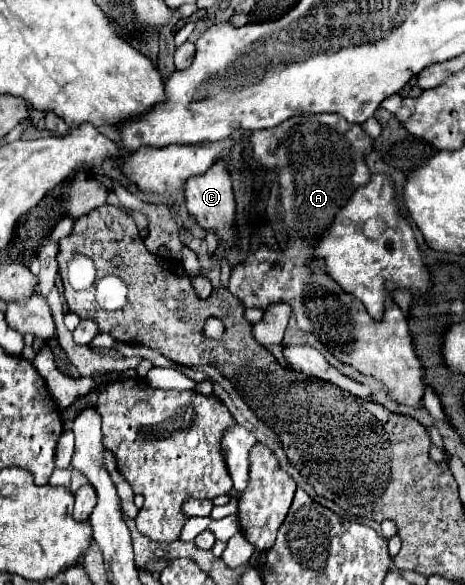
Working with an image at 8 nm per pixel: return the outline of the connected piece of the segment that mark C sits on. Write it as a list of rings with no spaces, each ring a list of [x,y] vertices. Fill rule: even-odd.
[[[214,161],[214,165],[196,177],[190,177],[184,185],[184,197],[186,197],[186,207],[190,211],[190,215],[194,215],[198,219],[198,225],[208,229],[208,231],[218,231],[220,235],[220,245],[224,247],[232,247],[236,241],[234,235],[234,195],[232,195],[232,183],[230,183],[230,175],[224,167],[224,161]]]

